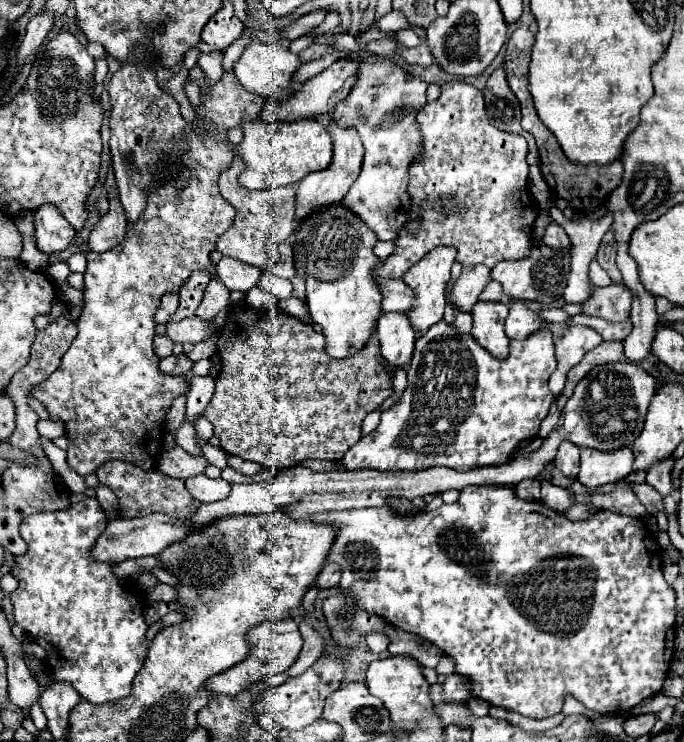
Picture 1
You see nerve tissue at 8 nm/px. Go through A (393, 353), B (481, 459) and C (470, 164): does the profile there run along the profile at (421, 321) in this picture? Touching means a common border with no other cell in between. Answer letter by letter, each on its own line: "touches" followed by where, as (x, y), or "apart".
A: touches (410, 324)
B: touches (430, 327)
C: touches (428, 252)

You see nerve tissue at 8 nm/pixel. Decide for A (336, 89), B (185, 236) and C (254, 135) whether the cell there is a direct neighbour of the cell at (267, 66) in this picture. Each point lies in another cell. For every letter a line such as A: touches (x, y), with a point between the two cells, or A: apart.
A: touches (287, 96)
B: touches (246, 88)
C: apart

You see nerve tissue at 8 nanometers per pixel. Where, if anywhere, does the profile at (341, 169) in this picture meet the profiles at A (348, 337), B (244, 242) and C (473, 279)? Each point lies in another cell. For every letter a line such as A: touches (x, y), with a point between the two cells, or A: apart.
A: touches (319, 212)
B: touches (294, 209)
C: apart

